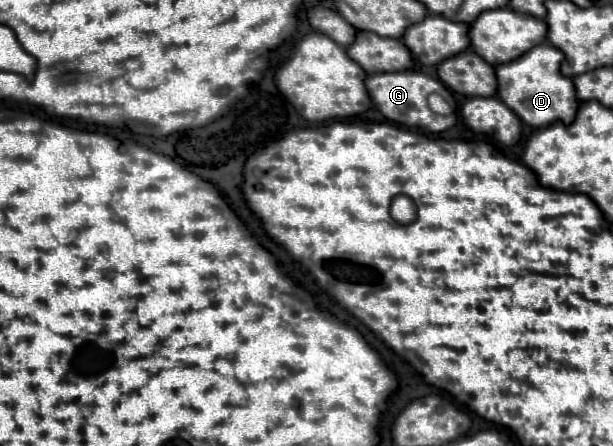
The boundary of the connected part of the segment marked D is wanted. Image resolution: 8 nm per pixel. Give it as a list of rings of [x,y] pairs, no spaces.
[[[542,43],[514,59],[512,63],[504,63],[496,67],[498,77],[498,97],[528,125],[532,127],[548,127],[556,121],[572,123],[578,111],[578,97],[572,77],[560,73],[560,65],[564,61],[562,51],[556,47]]]

